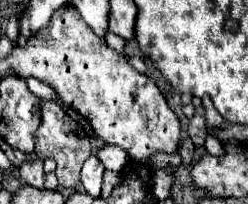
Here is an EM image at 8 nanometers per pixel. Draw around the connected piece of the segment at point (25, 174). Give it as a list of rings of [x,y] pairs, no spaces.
[[[35,158],[35,160],[27,160],[21,164],[19,168],[19,176],[35,188],[43,188],[43,160]]]

